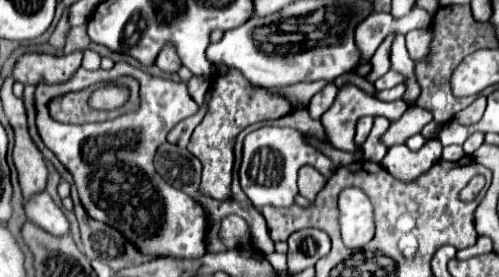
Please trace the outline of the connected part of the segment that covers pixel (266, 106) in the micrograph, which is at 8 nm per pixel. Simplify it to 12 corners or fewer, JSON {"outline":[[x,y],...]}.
{"outline":[[229,69],[211,79],[187,149],[201,195],[229,201],[233,147],[251,123],[293,111],[285,95]]}

